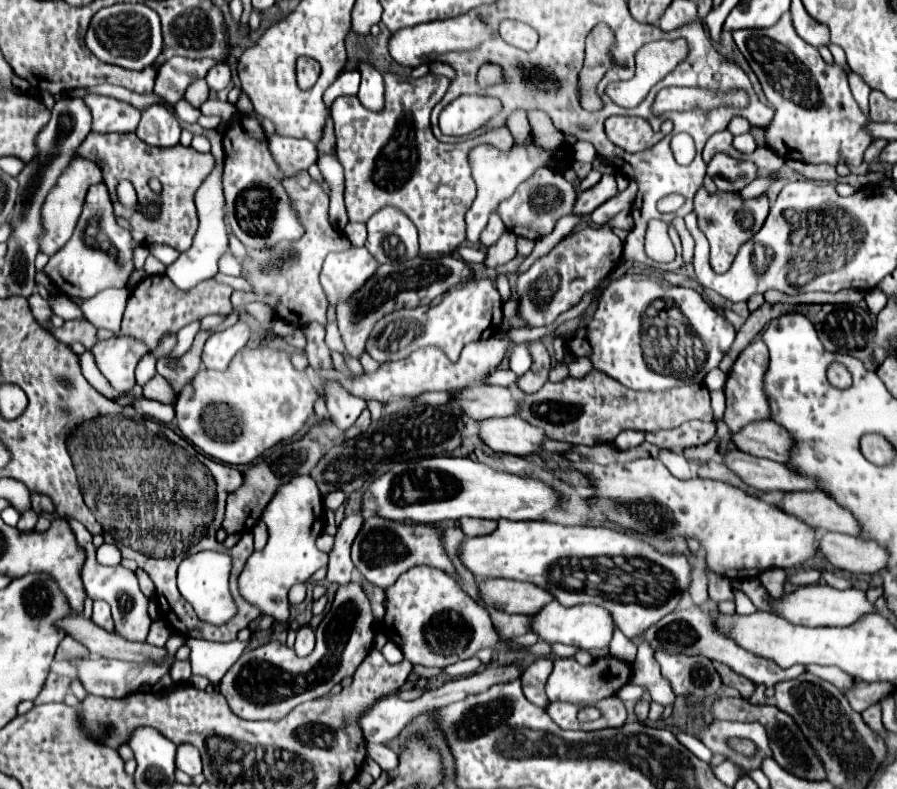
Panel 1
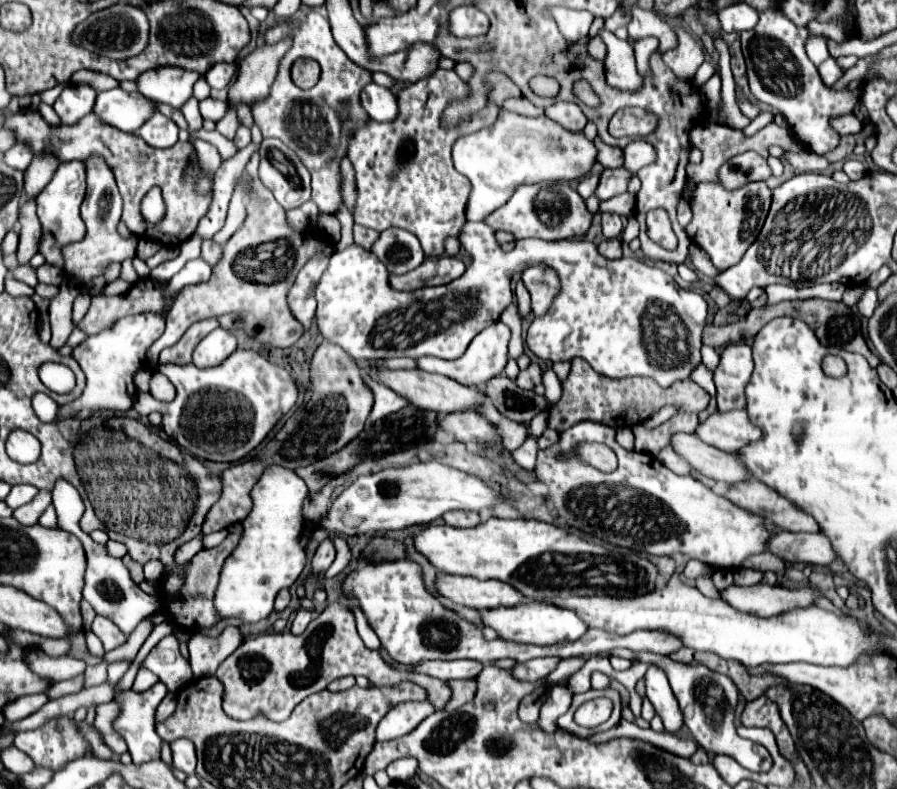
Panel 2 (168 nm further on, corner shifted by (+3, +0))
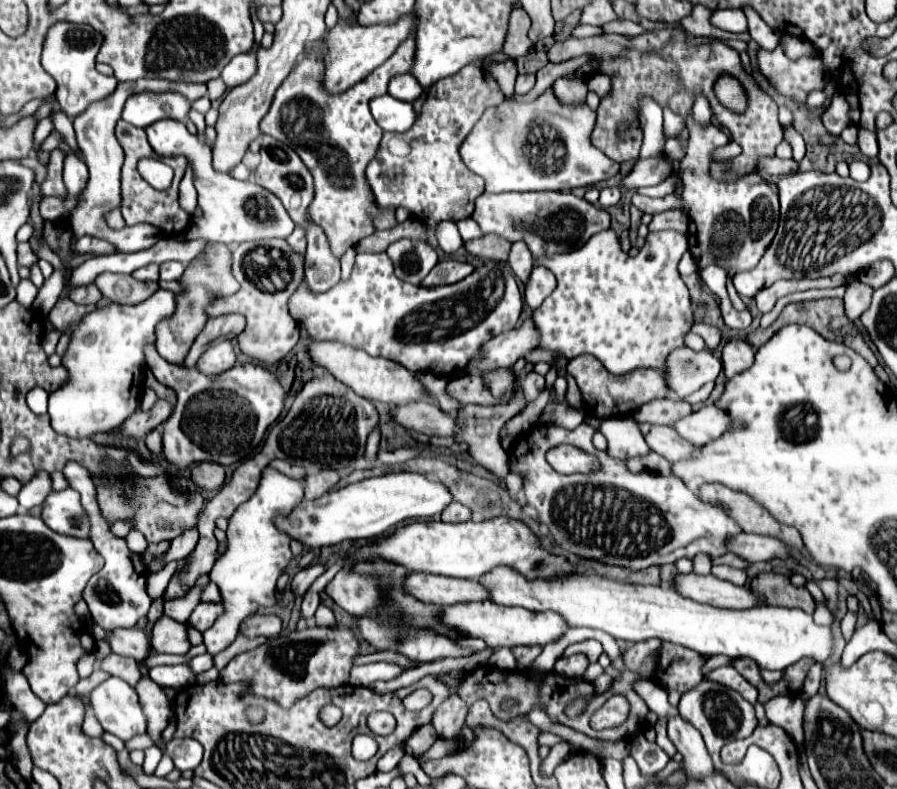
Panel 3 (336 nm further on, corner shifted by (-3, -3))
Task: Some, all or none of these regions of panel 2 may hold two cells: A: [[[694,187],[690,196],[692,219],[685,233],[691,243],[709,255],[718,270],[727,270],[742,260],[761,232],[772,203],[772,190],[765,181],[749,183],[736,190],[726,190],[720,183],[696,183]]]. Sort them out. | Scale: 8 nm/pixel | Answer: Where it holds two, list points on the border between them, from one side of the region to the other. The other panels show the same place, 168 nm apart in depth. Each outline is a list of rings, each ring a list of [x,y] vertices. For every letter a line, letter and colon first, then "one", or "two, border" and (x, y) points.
A: one

